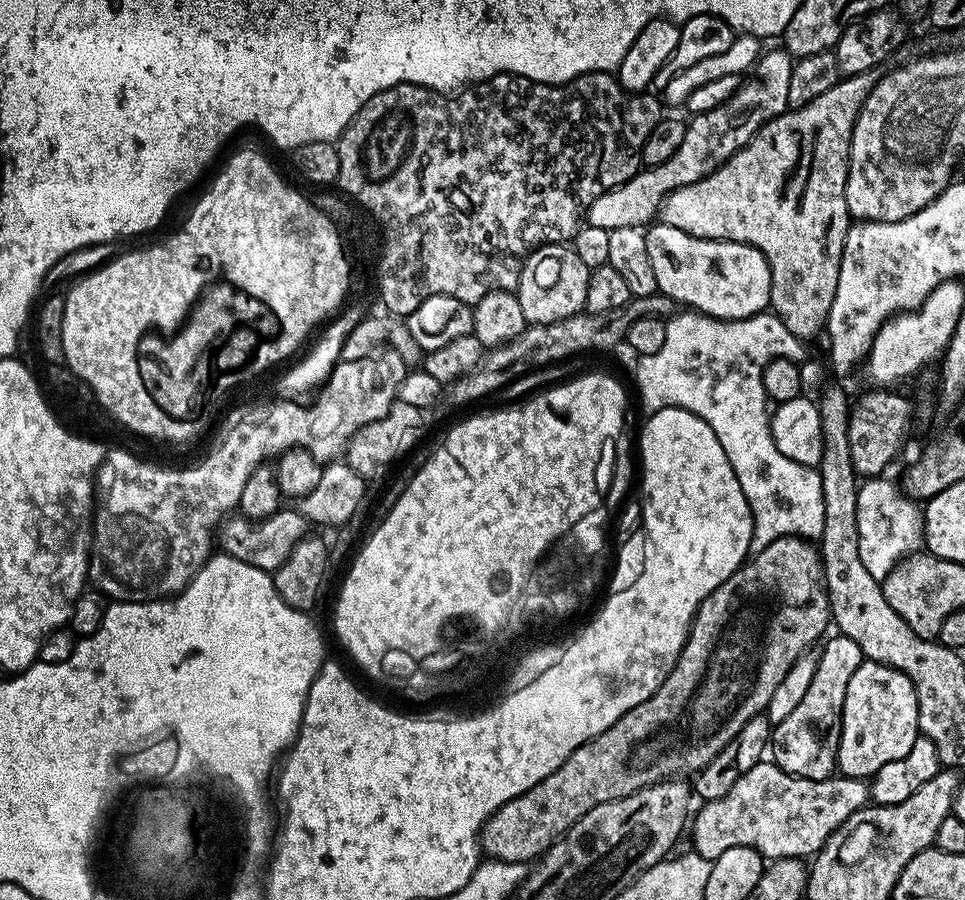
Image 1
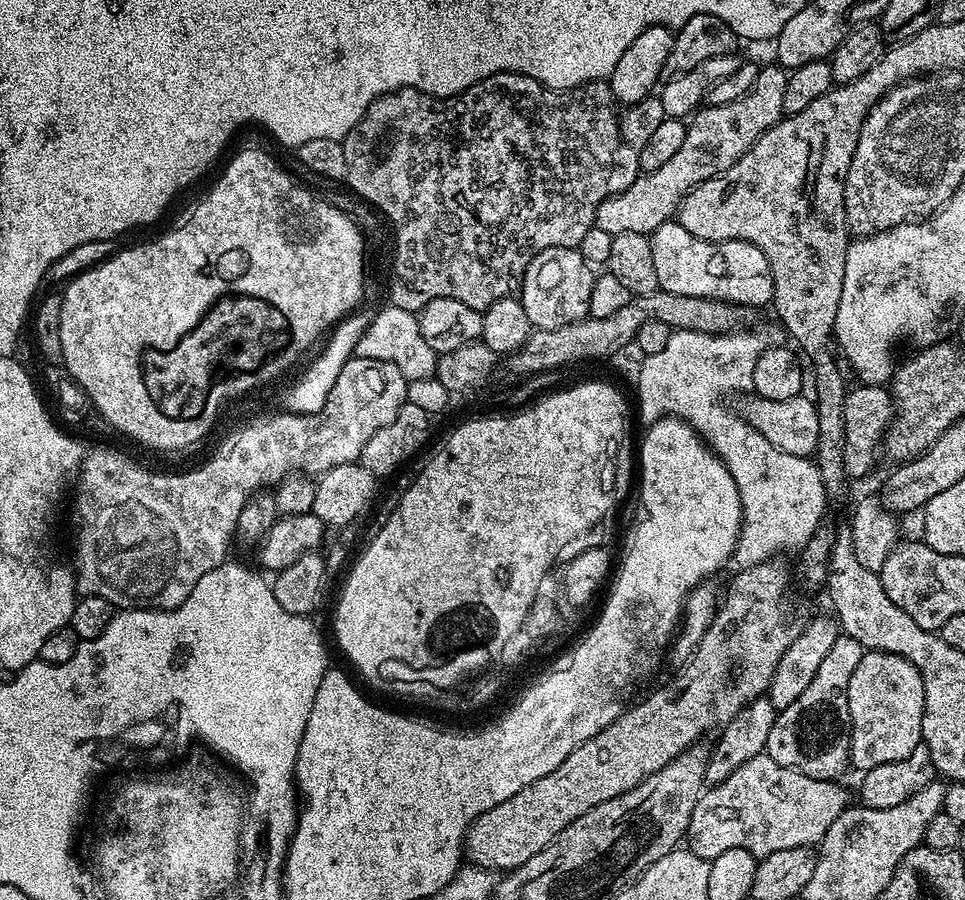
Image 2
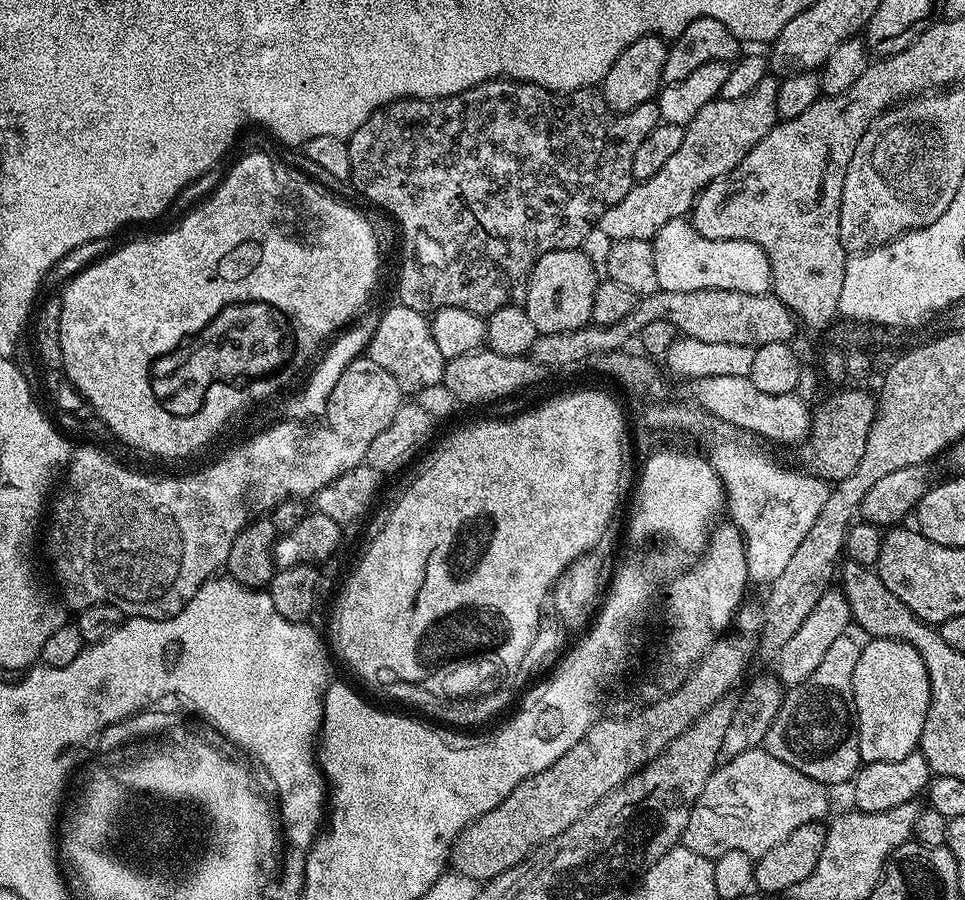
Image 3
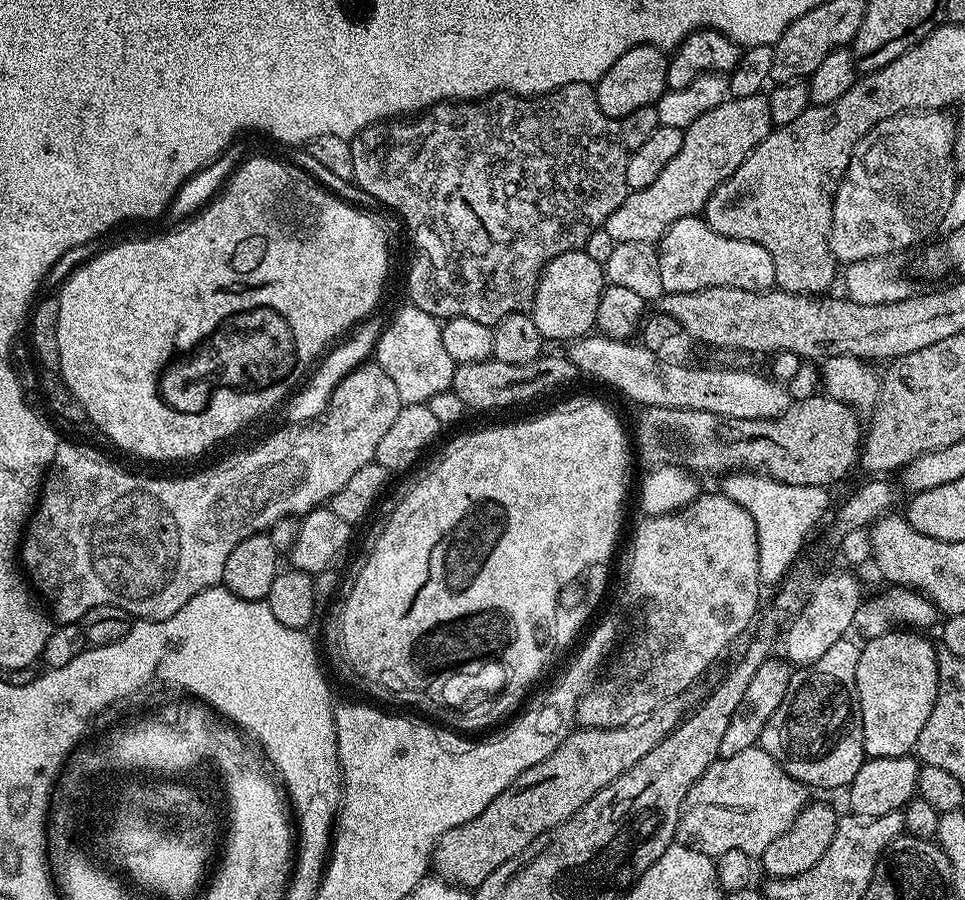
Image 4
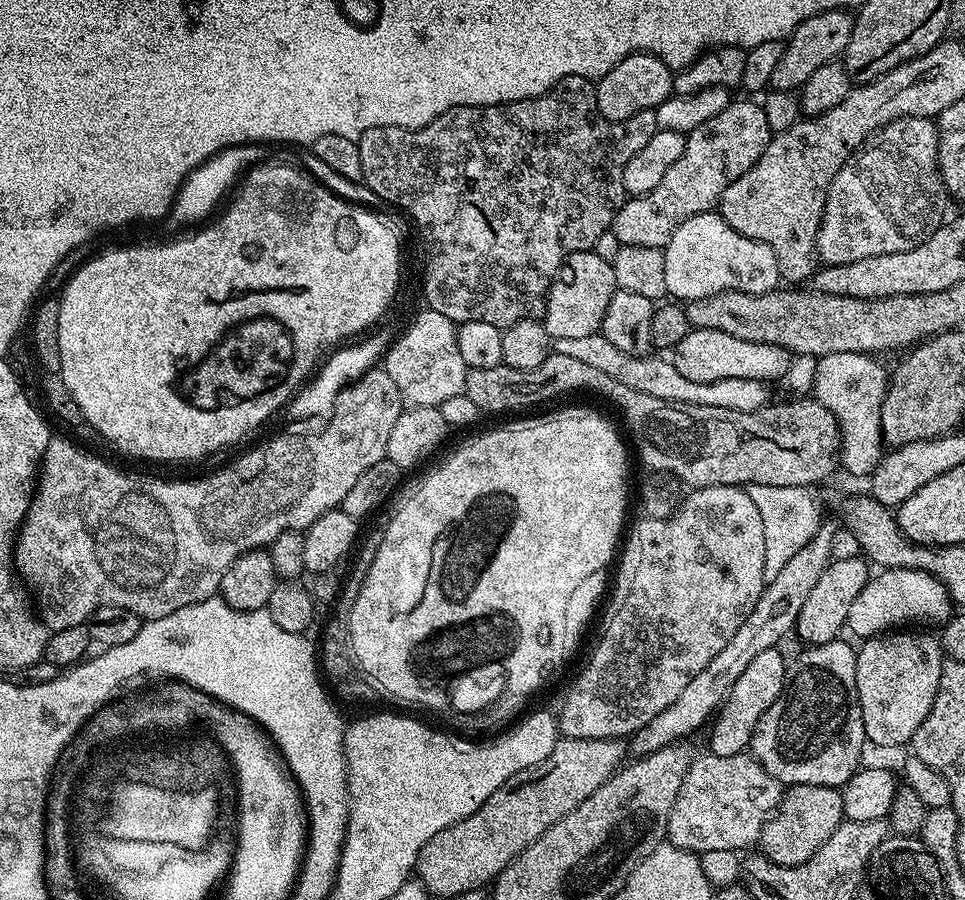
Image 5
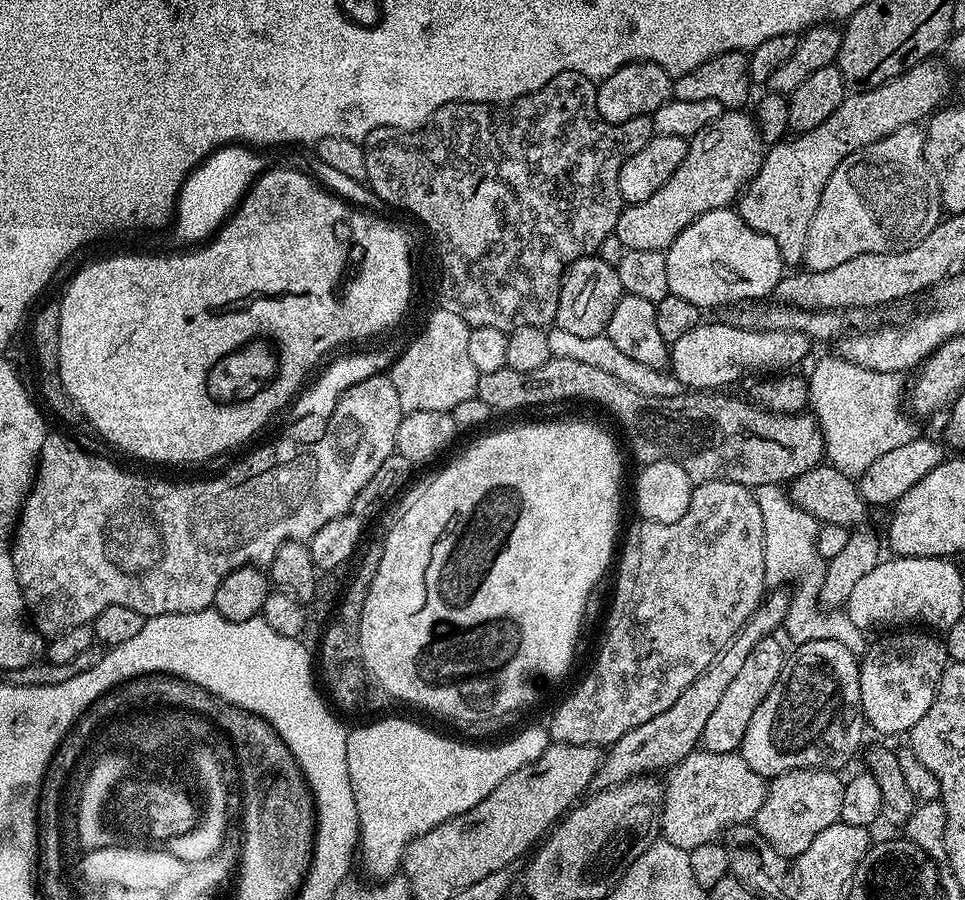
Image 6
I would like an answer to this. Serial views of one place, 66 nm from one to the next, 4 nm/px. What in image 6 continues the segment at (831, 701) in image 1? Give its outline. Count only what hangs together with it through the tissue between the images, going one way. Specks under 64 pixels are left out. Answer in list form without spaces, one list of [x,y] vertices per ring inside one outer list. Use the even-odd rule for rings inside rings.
[[[811,640],[789,655],[778,682],[754,710],[738,754],[758,775],[771,778],[790,770],[841,770],[856,756],[866,733],[860,705],[860,660],[842,642]]]

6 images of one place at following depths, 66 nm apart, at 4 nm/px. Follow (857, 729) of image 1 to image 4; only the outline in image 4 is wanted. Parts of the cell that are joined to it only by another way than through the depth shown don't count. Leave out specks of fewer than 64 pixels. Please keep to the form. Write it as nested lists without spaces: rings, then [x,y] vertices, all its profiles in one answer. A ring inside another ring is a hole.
[[[891,630],[869,639],[860,649],[856,699],[860,702],[864,754],[868,758],[909,755],[938,698],[937,645],[916,630]]]

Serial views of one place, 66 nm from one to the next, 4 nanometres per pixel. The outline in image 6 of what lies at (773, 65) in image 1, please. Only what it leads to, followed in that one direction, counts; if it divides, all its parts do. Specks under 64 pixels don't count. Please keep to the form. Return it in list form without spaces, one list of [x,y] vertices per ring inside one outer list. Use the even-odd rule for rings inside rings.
[[[725,110],[717,120],[710,122],[710,126],[698,130],[698,134],[694,134],[688,140],[686,158],[682,158],[682,166],[678,166],[678,170],[674,170],[670,178],[666,178],[666,183],[655,194],[650,194],[646,202],[634,202],[620,211],[614,235],[618,242],[622,242],[624,249],[630,252],[634,250],[664,252],[674,242],[674,238],[678,238],[678,234],[686,230],[686,226],[690,226],[698,217],[710,210],[729,207],[748,187],[762,166],[766,145],[760,139],[755,119],[746,113],[744,110]]]

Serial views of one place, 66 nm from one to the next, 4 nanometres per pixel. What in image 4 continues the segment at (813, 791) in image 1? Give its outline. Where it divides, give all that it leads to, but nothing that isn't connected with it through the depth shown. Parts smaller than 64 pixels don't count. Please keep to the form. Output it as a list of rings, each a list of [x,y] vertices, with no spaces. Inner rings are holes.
[[[762,747],[738,750],[738,754],[727,758],[718,758],[690,786],[690,794],[686,794],[686,802],[680,811],[680,821],[676,827],[675,843],[690,846],[690,850],[698,850],[710,857],[726,854],[726,850],[742,850],[747,856],[759,858],[782,833],[798,818],[798,814],[810,802],[810,789],[807,784],[798,782],[766,754]]]

